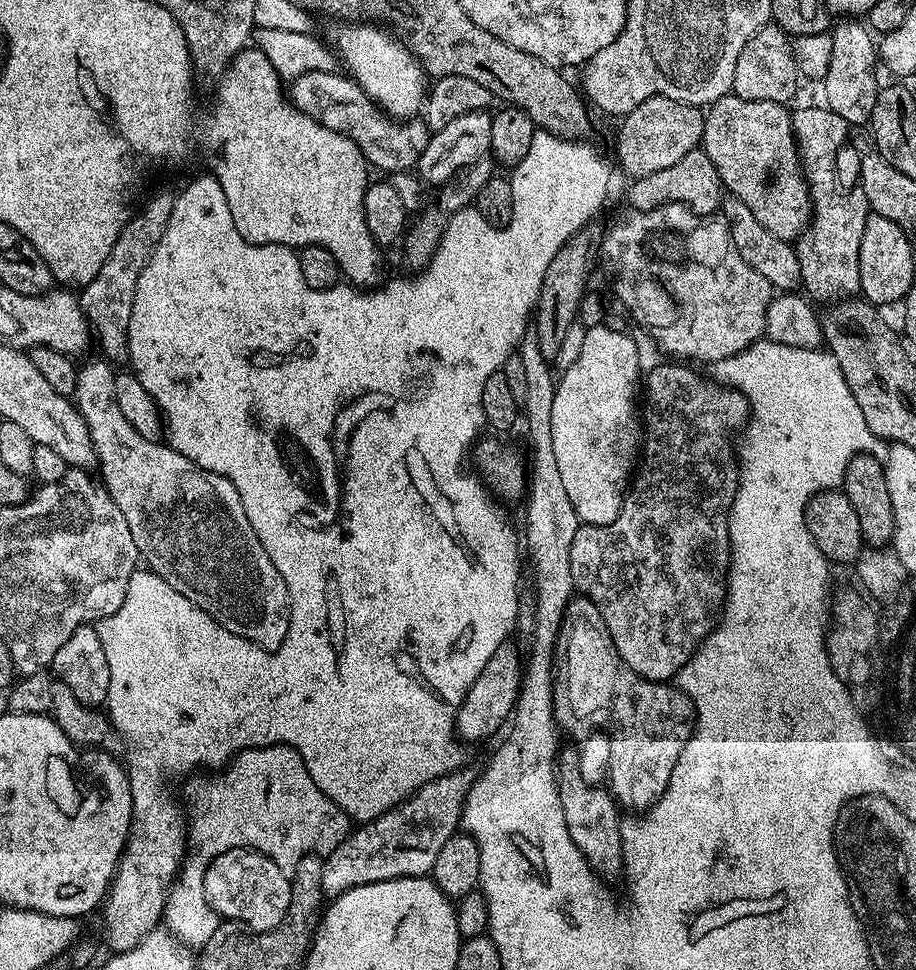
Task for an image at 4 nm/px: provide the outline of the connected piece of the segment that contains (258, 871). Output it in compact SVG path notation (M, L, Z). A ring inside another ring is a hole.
M231 848L226 854L218 854L204 875L203 903L206 902L224 920L236 920L252 932L269 932L283 922L288 913L292 897L292 881L289 873L282 871L269 856L256 852L253 848Z

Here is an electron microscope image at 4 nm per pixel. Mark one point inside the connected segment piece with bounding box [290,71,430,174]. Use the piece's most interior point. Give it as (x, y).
(337, 101)

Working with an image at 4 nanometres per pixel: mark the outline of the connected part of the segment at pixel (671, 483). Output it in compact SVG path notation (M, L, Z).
M672 362L672 363L676 363L676 364L660 364L660 365L658 365L658 366L657 366L657 368L656 368L656 369L654 369L654 370L653 370L653 372L652 372L652 373L650 373L650 374L649 374L649 376L648 376L648 373L647 373L647 376L646 376L646 379L645 379L645 380L644 380L644 381L643 381L643 384L642 384L642 388L643 388L643 392L642 392L642 455L641 455L641 456L640 456L640 457L639 457L639 460L638 460L638 467L637 467L637 468L636 468L636 469L635 469L635 472L634 472L634 475L633 475L633 476L632 476L632 477L631 477L631 480L630 480L630 483L629 483L629 485L628 485L628 487L627 487L627 489L626 489L626 491L625 491L625 493L624 493L624 501L623 501L623 502L622 502L622 506L621 506L621 507L620 507L620 513L619 513L619 514L618 514L618 518L614 518L614 522L610 522L610 523L609 523L609 524L607 524L607 525L606 525L606 526L594 526L594 525L593 525L593 524L581 524L581 526L580 526L580 529L579 529L579 530L578 530L578 534L574 534L574 543L573 543L573 544L571 544L571 545L570 545L570 574L571 574L571 575L572 575L572 583L573 583L573 585L574 585L574 588L575 588L575 591L576 591L576 592L577 592L577 593L579 593L579 595L581 595L581 596L584 596L584 597L585 597L585 598L587 598L587 600L589 600L589 601L590 601L590 602L594 602L594 606L598 606L598 614L602 614L602 622L606 622L606 630L610 630L610 638L611 638L611 639L612 639L612 641L613 641L613 642L614 642L614 646L615 646L615 647L616 647L616 649L617 649L617 650L618 650L618 654L619 654L619 655L620 655L620 657L621 657L621 658L622 658L622 662L626 662L626 666L630 666L630 670L634 670L634 671L635 671L635 672L637 672L637 674L638 674L638 675L639 675L639 676L641 676L641 677L642 677L642 678L646 678L646 679L647 679L647 680L654 680L654 681L657 681L657 682L668 682L668 681L671 681L671 680L672 680L672 679L673 679L673 677L675 677L675 675L676 675L676 673L677 673L677 672L680 672L680 671L681 671L681 670L682 670L682 666L686 666L686 662L687 662L687 661L688 661L688 659L690 659L690 658L691 658L691 656L693 656L693 654L695 654L695 652L696 652L696 649L697 649L697 648L699 648L699 647L700 647L700 645L701 645L701 644L703 644L703 642L704 642L704 639L705 639L705 638L706 638L706 637L707 637L707 636L709 636L709 635L710 635L710 633L712 633L712 629L713 629L713 628L715 628L715 627L716 627L716 625L717 625L717 623L718 623L718 621L719 621L719 619L720 619L720 617L721 617L721 615L722 615L722 613L723 613L723 611L724 611L724 602L725 602L725 599L726 599L726 597L727 597L727 594L728 594L728 571L729 571L729 570L730 570L730 566L731 566L731 565L732 565L732 547L731 547L731 546L730 546L730 530L729 530L729 529L728 529L728 511L730 511L730 510L731 510L731 509L732 509L732 503L733 503L733 502L734 502L734 498L735 498L735 497L736 497L736 487L738 487L738 486L739 486L739 484L740 484L740 473L739 473L739 471L738 471L738 448L737 448L737 445L736 445L736 444L735 444L735 443L734 443L734 436L733 436L733 440L732 440L732 432L736 432L736 431L737 431L737 432L736 432L736 433L739 433L739 432L740 432L740 431L741 431L741 429L743 429L743 428L744 428L744 427L745 427L745 425L747 425L747 423L748 423L748 421L749 421L749 419L750 419L750 409L749 409L749 407L748 407L748 399L747 399L747 398L746 398L746 397L745 397L745 396L744 396L744 395L742 395L742 394L741 394L741 392L740 392L740 391L739 391L739 390L737 390L737 388L728 388L728 387L727 387L727 386L726 386L726 385L724 385L724 384L718 384L718 383L716 383L716 381L715 381L715 380L713 380L713 379L711 379L711 378L709 378L709 377L708 377L708 376L707 376L707 375L705 375L705 373L704 373L704 376L705 376L705 377L704 377L704 376L703 376L703 374L702 374L702 373L700 373L700 372L695 372L695 370L694 370L694 369L692 369L692 366L689 366L689 365L688 365L688 364L687 364L687 363L684 363L684 362Z

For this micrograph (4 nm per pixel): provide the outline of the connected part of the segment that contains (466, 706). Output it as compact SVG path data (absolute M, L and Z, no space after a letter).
M502 644L493 647L486 666L482 666L482 674L472 680L462 706L456 711L456 733L461 741L490 739L500 727L503 729L509 723L518 707L520 652L512 644Z

